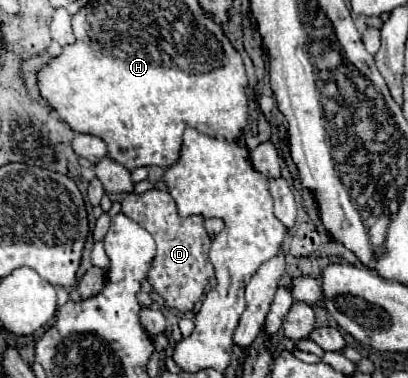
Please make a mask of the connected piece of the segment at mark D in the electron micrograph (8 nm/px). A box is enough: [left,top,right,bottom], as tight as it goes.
[121,190,213,312]

